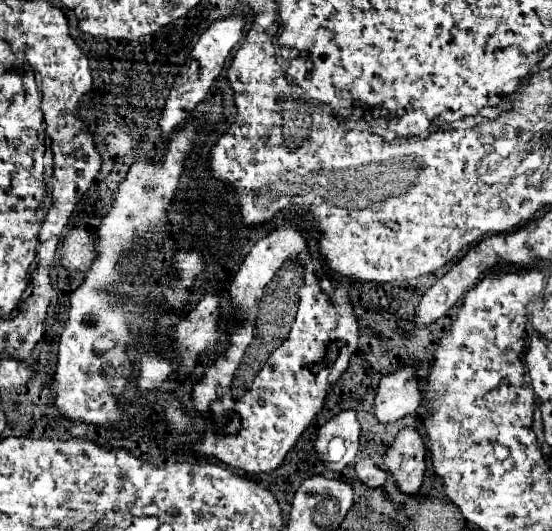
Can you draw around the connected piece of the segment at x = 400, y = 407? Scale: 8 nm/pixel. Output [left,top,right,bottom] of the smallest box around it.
[374,366,422,422]

